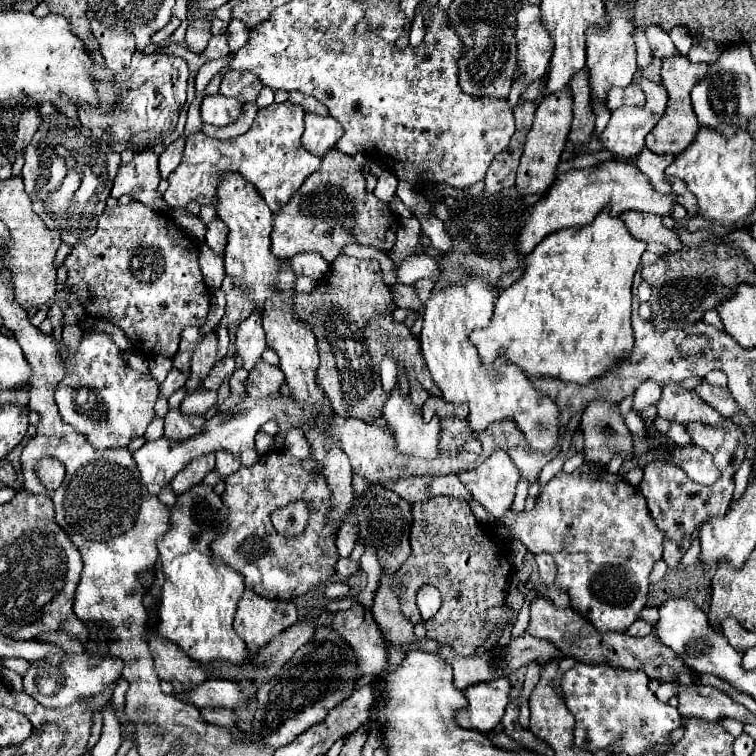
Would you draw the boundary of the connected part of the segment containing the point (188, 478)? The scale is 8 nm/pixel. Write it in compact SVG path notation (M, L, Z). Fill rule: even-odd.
M215 455L199 457L197 461L193 461L193 465L189 465L189 469L183 469L169 485L171 485L171 489L173 489L177 495L181 495L181 493L185 493L187 489L199 485L199 483L203 481L203 477L205 477L209 471L213 471L213 467L215 467Z

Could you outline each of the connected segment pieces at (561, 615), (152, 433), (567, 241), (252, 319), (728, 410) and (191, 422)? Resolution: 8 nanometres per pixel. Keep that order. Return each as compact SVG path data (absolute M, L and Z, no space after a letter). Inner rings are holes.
M541 597L531 603L531 623L529 623L529 633L539 639L547 639L553 645L557 645L559 651L563 651L565 657L573 657L583 663L605 663L611 667L621 667L621 669L645 669L645 673L651 679L659 681L677 681L679 673L687 669L683 659L669 651L665 645L657 641L657 637L647 635L641 639L633 639L625 633L605 633L601 635L593 625L583 619L577 611L561 611L555 605L551 605L549 599Z
M155 417L155 419L149 423L147 431L145 431L145 439L147 439L147 441L153 441L153 439L159 439L159 437L163 437L163 419L161 419L161 417Z
M601 211L595 221L587 227L571 227L571 229L563 229L563 231L557 231L557 233L551 233L547 235L535 249L533 253L525 255L525 273L523 277L501 291L501 295L495 299L495 313L493 313L493 321L487 329L477 329L471 333L471 343L477 347L479 351L479 357L481 357L481 363L491 371L493 369L493 361L497 359L499 353L505 355L505 359L509 363L515 363L517 367L521 367L521 371L527 375L527 377L553 377L553 379L561 379L561 381L569 381L569 383L577 383L577 385L587 385L591 383L593 379L609 373L615 369L615 365L621 361L621 359L627 359L633 351L633 327L631 327L631 285L633 285L633 275L639 267L639 261L641 261L641 255L645 251L645 243L639 241L639 239L633 239L631 233L625 229L625 223L621 219L613 219L609 215L609 211Z
M257 313L249 315L235 333L235 351L237 355L243 359L243 367L247 371L251 371L257 361L261 359L261 353L265 351L265 331L261 325L261 317L257 317Z
M701 381L699 387L693 389L693 393L697 397L701 397L707 405L711 405L713 409L717 409L723 417L731 417L733 413L737 413L737 405L733 405L733 397L729 393L729 389L723 387L713 387L707 381Z
M169 409L165 415L165 437L175 441L185 441L203 431L205 417L201 415L183 415L179 409Z

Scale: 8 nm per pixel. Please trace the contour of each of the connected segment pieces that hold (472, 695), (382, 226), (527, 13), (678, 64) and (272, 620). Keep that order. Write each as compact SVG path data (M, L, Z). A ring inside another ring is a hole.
M497 677L489 683L471 685L471 689L465 691L469 707L459 711L457 723L481 733L495 729L503 719L505 707L509 703L509 693L511 681L507 677Z
M331 149L323 157L321 167L311 173L289 203L275 213L271 251L279 259L291 259L297 253L315 251L331 263L349 243L375 245L385 253L391 251L397 239L397 229L399 221L389 205L367 191L363 169L355 165L351 155Z
M527 5L517 13L517 75L513 81L521 81L525 85L535 83L547 73L553 53L553 39L545 29L541 29L539 15L539 5Z
M679 53L669 59L663 59L661 77L663 77L663 85L667 87L667 93L669 93L669 103L667 103L665 117L661 117L661 121L653 127L653 131L647 137L647 149L651 149L653 153L679 155L695 141L695 135L699 131L699 121L697 121L697 115L691 107L689 93L705 77L707 67L709 67L707 63L691 63L687 57L683 57Z
M247 589L239 601L233 627L249 651L259 651L291 627L297 617L297 608L291 601L271 601Z

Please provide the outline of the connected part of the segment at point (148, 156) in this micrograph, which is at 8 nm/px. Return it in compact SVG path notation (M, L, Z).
M145 149L135 153L129 163L119 167L111 189L111 197L119 199L121 195L131 195L133 199L149 205L151 209L165 211L169 207L157 193L159 181L161 177L157 169L157 155L153 153L153 149Z

